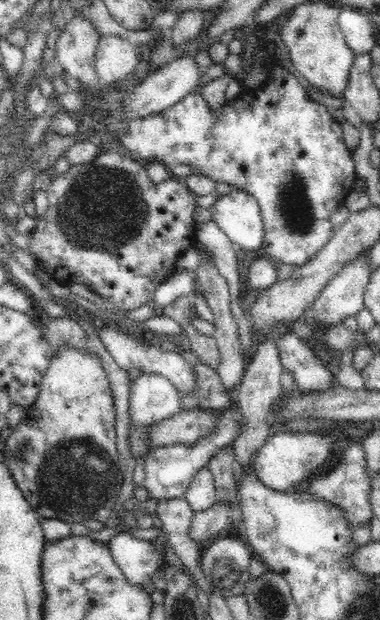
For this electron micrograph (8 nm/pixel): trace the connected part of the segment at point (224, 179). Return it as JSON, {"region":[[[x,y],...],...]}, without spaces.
{"region":[[[274,65],[272,71],[270,71],[270,78],[267,78],[267,80],[268,85],[262,85],[256,89],[242,90],[235,98],[228,101],[227,105],[223,107],[223,112],[220,112],[217,116],[208,110],[204,98],[199,93],[188,94],[178,103],[164,111],[160,111],[160,113],[152,113],[146,115],[146,117],[132,117],[129,119],[128,133],[119,137],[119,140],[122,141],[122,145],[130,151],[131,155],[140,157],[141,162],[156,161],[167,168],[178,164],[191,165],[200,169],[202,174],[207,175],[207,177],[216,182],[234,185],[238,190],[254,196],[258,200],[258,204],[260,204],[262,220],[264,220],[264,230],[267,232],[266,242],[263,243],[267,256],[279,265],[287,263],[299,267],[307,264],[330,241],[334,233],[334,227],[330,222],[330,215],[332,211],[336,211],[336,208],[344,205],[345,198],[355,187],[358,175],[355,173],[352,160],[353,152],[349,151],[342,138],[341,122],[332,118],[329,111],[330,108],[318,101],[312,100],[306,94],[305,83],[290,67]]]}

